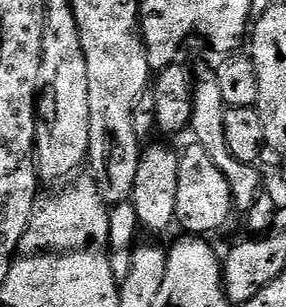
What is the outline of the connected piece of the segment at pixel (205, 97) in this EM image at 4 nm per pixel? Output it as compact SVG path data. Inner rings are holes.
M201 62L197 67L193 66L191 71L194 76L193 111L188 129L193 130L192 141L199 148L203 148L203 152L207 152L207 156L211 156L215 168L219 168L219 172L223 172L223 176L227 176L227 184L231 188L233 197L233 210L244 212L251 208L251 204L255 204L255 200L263 192L262 171L256 165L248 166L243 164L243 160L235 160L235 156L231 156L231 148L227 148L227 131L223 129L223 116L227 107L223 100L223 91L219 89L216 69L212 65L208 66L207 63Z

